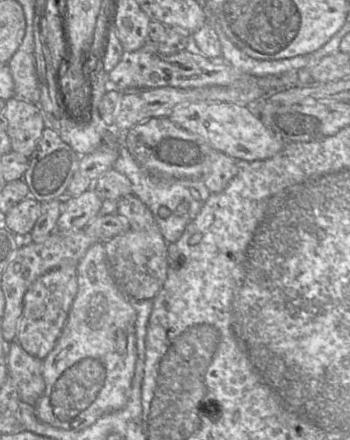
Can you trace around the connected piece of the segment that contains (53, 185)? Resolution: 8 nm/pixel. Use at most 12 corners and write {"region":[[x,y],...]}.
{"region":[[45,127],[22,178],[39,203],[63,199],[80,155]]}

